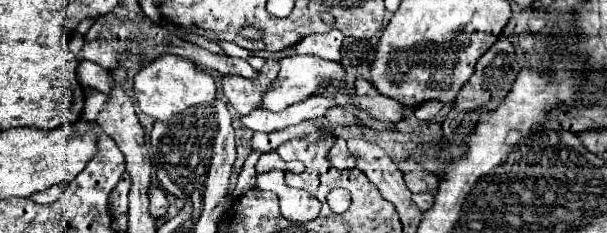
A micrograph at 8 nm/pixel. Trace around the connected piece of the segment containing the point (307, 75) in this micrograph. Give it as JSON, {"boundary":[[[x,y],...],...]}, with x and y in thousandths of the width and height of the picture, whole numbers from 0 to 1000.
{"boundary":[[[474,240],[474,249],[465,249],[461,258],[461,309],[455,326],[455,343],[442,369],[438,386],[438,421],[432,421],[432,455],[435,472],[445,472],[445,481],[461,481],[488,438],[498,438],[504,429],[507,412],[514,412],[514,395],[524,378],[527,343],[534,326],[544,326],[547,335],[547,361],[550,369],[567,369],[567,292],[563,275],[554,275],[554,266],[537,266],[534,249],[524,249],[524,240]]]}

